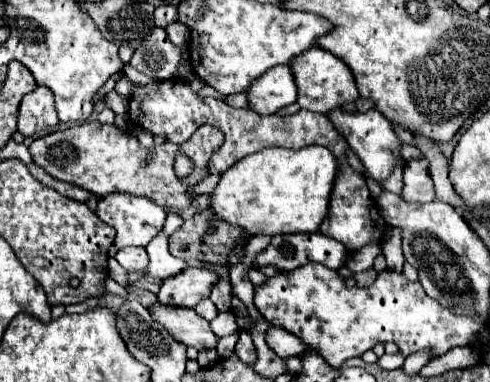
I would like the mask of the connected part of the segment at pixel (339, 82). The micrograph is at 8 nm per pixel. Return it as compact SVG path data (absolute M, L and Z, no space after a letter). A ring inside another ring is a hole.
M310 48L302 54L298 54L290 62L290 70L294 74L296 88L298 88L298 100L296 102L304 110L326 114L326 112L338 108L338 106L342 106L344 102L358 100L358 96L360 96L350 68L340 58L336 58L334 54L330 54L322 48Z

